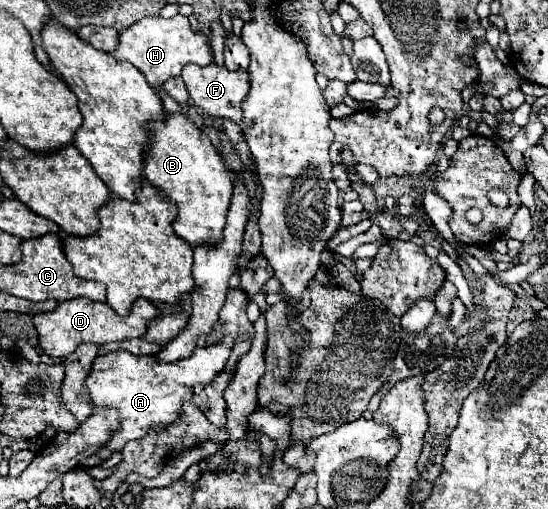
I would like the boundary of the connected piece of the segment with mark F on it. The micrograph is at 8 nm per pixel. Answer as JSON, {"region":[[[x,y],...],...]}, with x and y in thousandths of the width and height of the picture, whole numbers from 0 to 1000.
{"region":[[[391,122],[365,134],[354,126],[343,126],[332,138],[332,157],[339,165],[339,177],[347,185],[347,196],[361,216],[372,224],[383,224],[391,232],[416,232],[423,240],[442,240],[442,200],[449,196],[453,185],[453,141],[420,141],[409,130],[394,130]]]}

